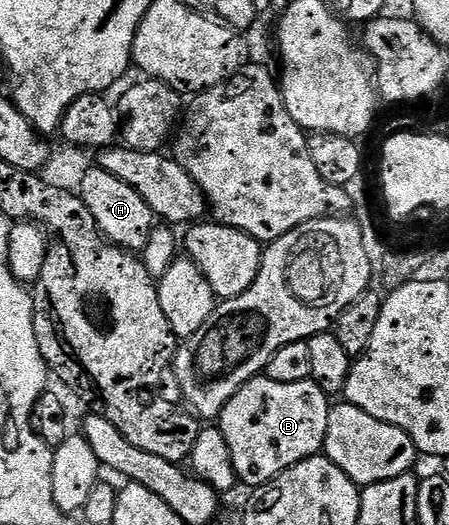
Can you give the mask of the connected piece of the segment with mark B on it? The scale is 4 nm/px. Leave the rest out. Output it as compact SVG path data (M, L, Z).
M265 376L254 378L222 409L220 429L232 452L232 466L244 487L265 486L288 468L323 453L331 399L315 382L280 384Z

